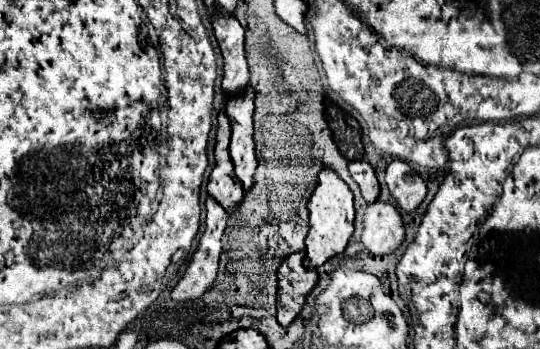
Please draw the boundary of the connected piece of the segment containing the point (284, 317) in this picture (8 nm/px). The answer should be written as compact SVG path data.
M296 252L282 262L278 278L278 322L288 328L302 312L306 296L318 284L318 274L304 266L304 252Z

